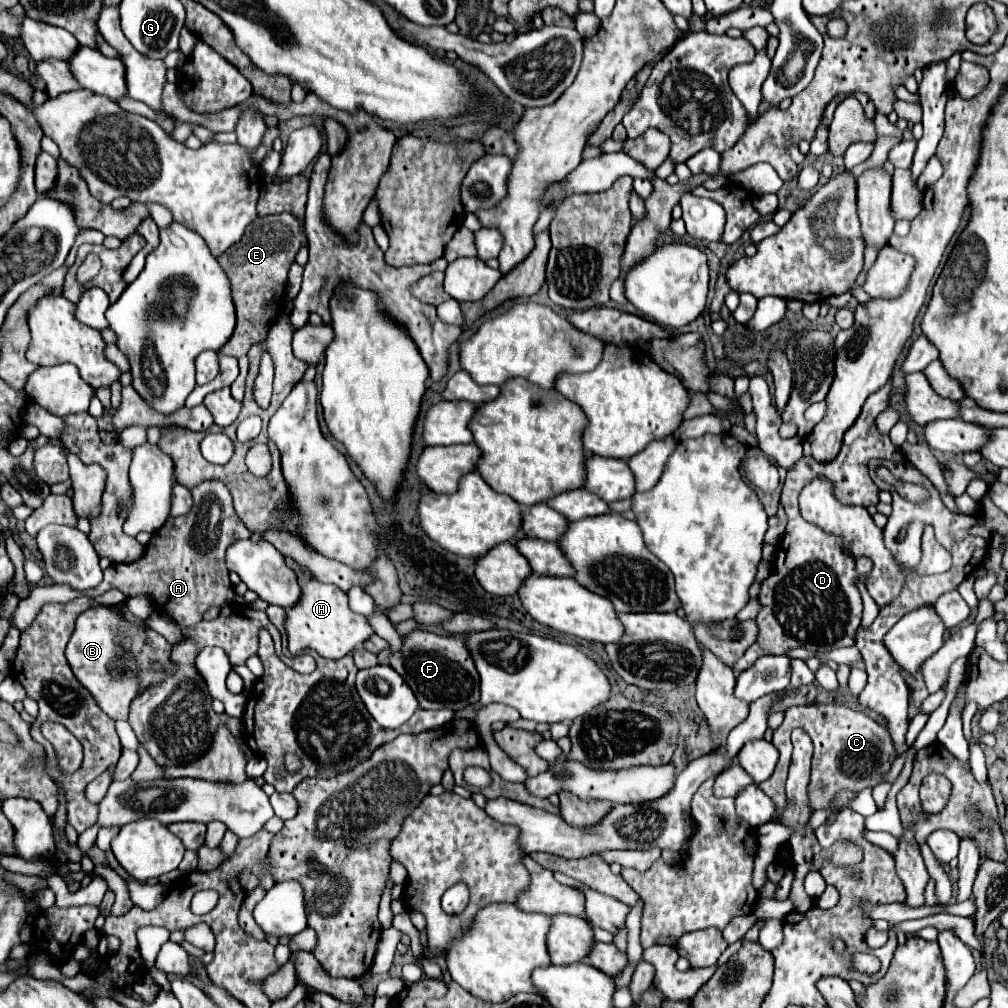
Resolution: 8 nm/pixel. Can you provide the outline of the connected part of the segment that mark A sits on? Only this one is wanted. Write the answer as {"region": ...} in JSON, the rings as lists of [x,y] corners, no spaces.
{"region":[[[206,480],[190,490],[194,504],[192,510],[184,516],[168,518],[166,524],[152,536],[152,540],[146,546],[146,554],[132,562],[132,564],[112,564],[104,570],[104,580],[100,586],[88,590],[88,592],[76,592],[74,588],[68,588],[68,584],[52,584],[44,588],[32,588],[30,596],[26,600],[20,600],[18,608],[12,614],[14,626],[22,632],[32,624],[34,616],[40,612],[40,608],[48,602],[60,602],[66,604],[74,600],[76,596],[90,596],[96,598],[110,588],[122,590],[128,598],[146,594],[150,596],[160,610],[164,610],[174,622],[182,626],[192,626],[202,620],[202,614],[210,606],[226,606],[234,600],[234,588],[228,580],[228,568],[226,568],[226,548],[232,546],[238,540],[250,538],[252,534],[244,524],[240,524],[240,518],[234,512],[232,496],[224,482],[220,480]]]}

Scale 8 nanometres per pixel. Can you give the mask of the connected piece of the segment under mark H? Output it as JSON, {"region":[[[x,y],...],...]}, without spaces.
{"region":[[[314,578],[306,580],[302,584],[302,598],[298,602],[300,604],[296,604],[294,608],[288,608],[286,618],[288,648],[292,654],[300,654],[304,648],[312,648],[322,658],[338,660],[354,652],[374,634],[374,628],[370,626],[368,618],[350,610],[348,594],[342,592],[338,586],[322,584]]]}

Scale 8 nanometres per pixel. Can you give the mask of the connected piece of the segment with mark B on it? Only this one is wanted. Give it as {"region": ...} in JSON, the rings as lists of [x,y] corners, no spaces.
{"region":[[[120,604],[86,610],[76,620],[76,630],[68,642],[66,658],[74,676],[96,698],[98,706],[114,720],[128,720],[130,702],[138,694],[138,666],[130,652],[114,644],[116,628],[120,622],[124,622]]]}

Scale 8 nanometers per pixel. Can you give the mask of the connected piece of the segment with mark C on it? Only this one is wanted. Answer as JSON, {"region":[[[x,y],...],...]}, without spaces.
{"region":[[[810,704],[810,706],[792,706],[786,710],[786,718],[780,728],[774,732],[772,742],[778,748],[779,759],[772,776],[758,786],[766,792],[776,808],[778,818],[786,808],[785,782],[791,762],[791,732],[792,728],[802,728],[814,742],[812,754],[812,778],[810,778],[810,806],[814,810],[826,808],[828,802],[840,790],[862,790],[862,786],[876,786],[884,772],[890,770],[894,762],[894,746],[888,736],[888,730],[868,718],[860,710],[852,710],[840,704]]]}

